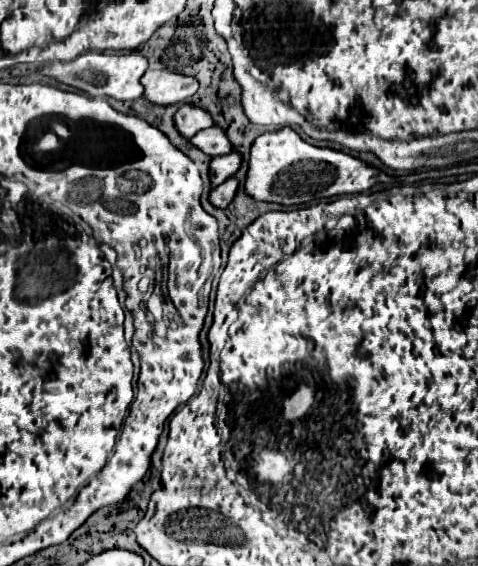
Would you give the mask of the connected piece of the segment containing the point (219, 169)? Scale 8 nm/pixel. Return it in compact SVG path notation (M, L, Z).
M230 152L226 156L214 158L210 162L210 184L212 188L220 186L222 182L226 182L228 178L232 178L240 168L240 154L238 152Z

